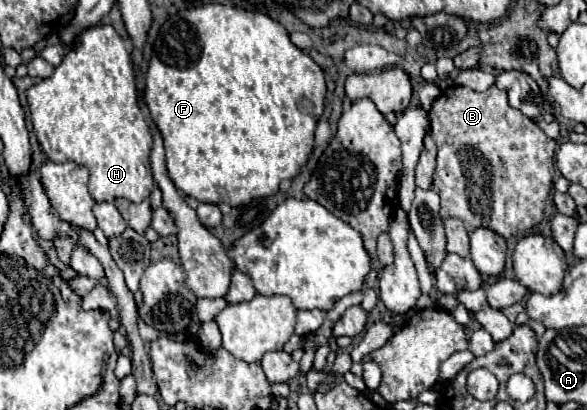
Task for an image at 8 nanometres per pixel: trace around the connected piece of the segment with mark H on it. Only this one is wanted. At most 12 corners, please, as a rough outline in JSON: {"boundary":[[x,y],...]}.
{"boundary":[[88,27],[28,89],[36,139],[96,203],[154,189],[130,53]]}

